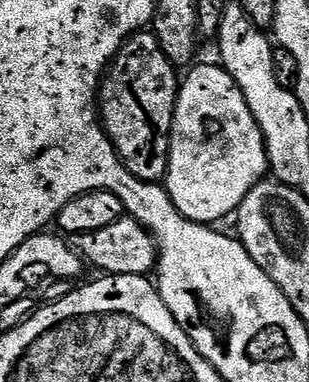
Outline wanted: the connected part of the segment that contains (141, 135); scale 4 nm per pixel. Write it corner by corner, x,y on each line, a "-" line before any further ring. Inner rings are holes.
153,31
135,32
122,43
122,49
110,61
98,89
100,123
106,129
106,137
114,143
122,164
133,176
141,180
158,182
165,177
170,157
170,131
174,125
174,111
178,101
180,72
160,50
160,42

